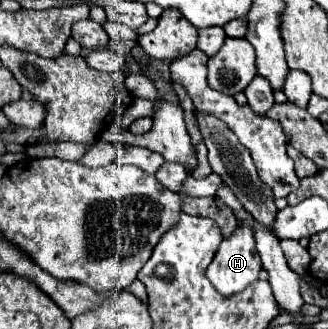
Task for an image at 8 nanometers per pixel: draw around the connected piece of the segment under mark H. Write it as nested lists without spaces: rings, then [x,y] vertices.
[[[238,223],[234,233],[222,239],[206,277],[218,293],[230,297],[258,279],[262,263],[254,247],[254,231],[248,223]]]

